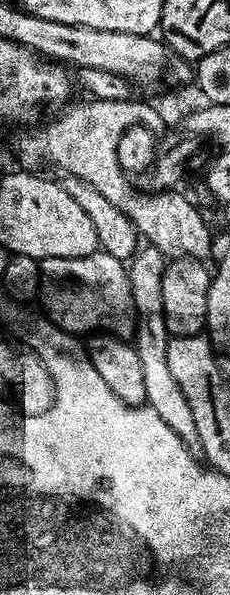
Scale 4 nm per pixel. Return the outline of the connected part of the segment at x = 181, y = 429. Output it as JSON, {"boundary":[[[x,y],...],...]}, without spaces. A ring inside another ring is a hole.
{"boundary":[[[145,243],[127,262],[129,282],[131,283],[131,299],[137,312],[137,324],[131,334],[131,344],[137,349],[140,365],[143,366],[143,387],[147,391],[145,404],[151,406],[155,415],[185,441],[187,451],[195,458],[202,456],[199,443],[199,427],[195,427],[195,414],[187,404],[187,398],[179,388],[179,382],[171,375],[167,364],[167,319],[163,319],[163,271],[167,264],[165,254],[160,253],[154,245]]]}

